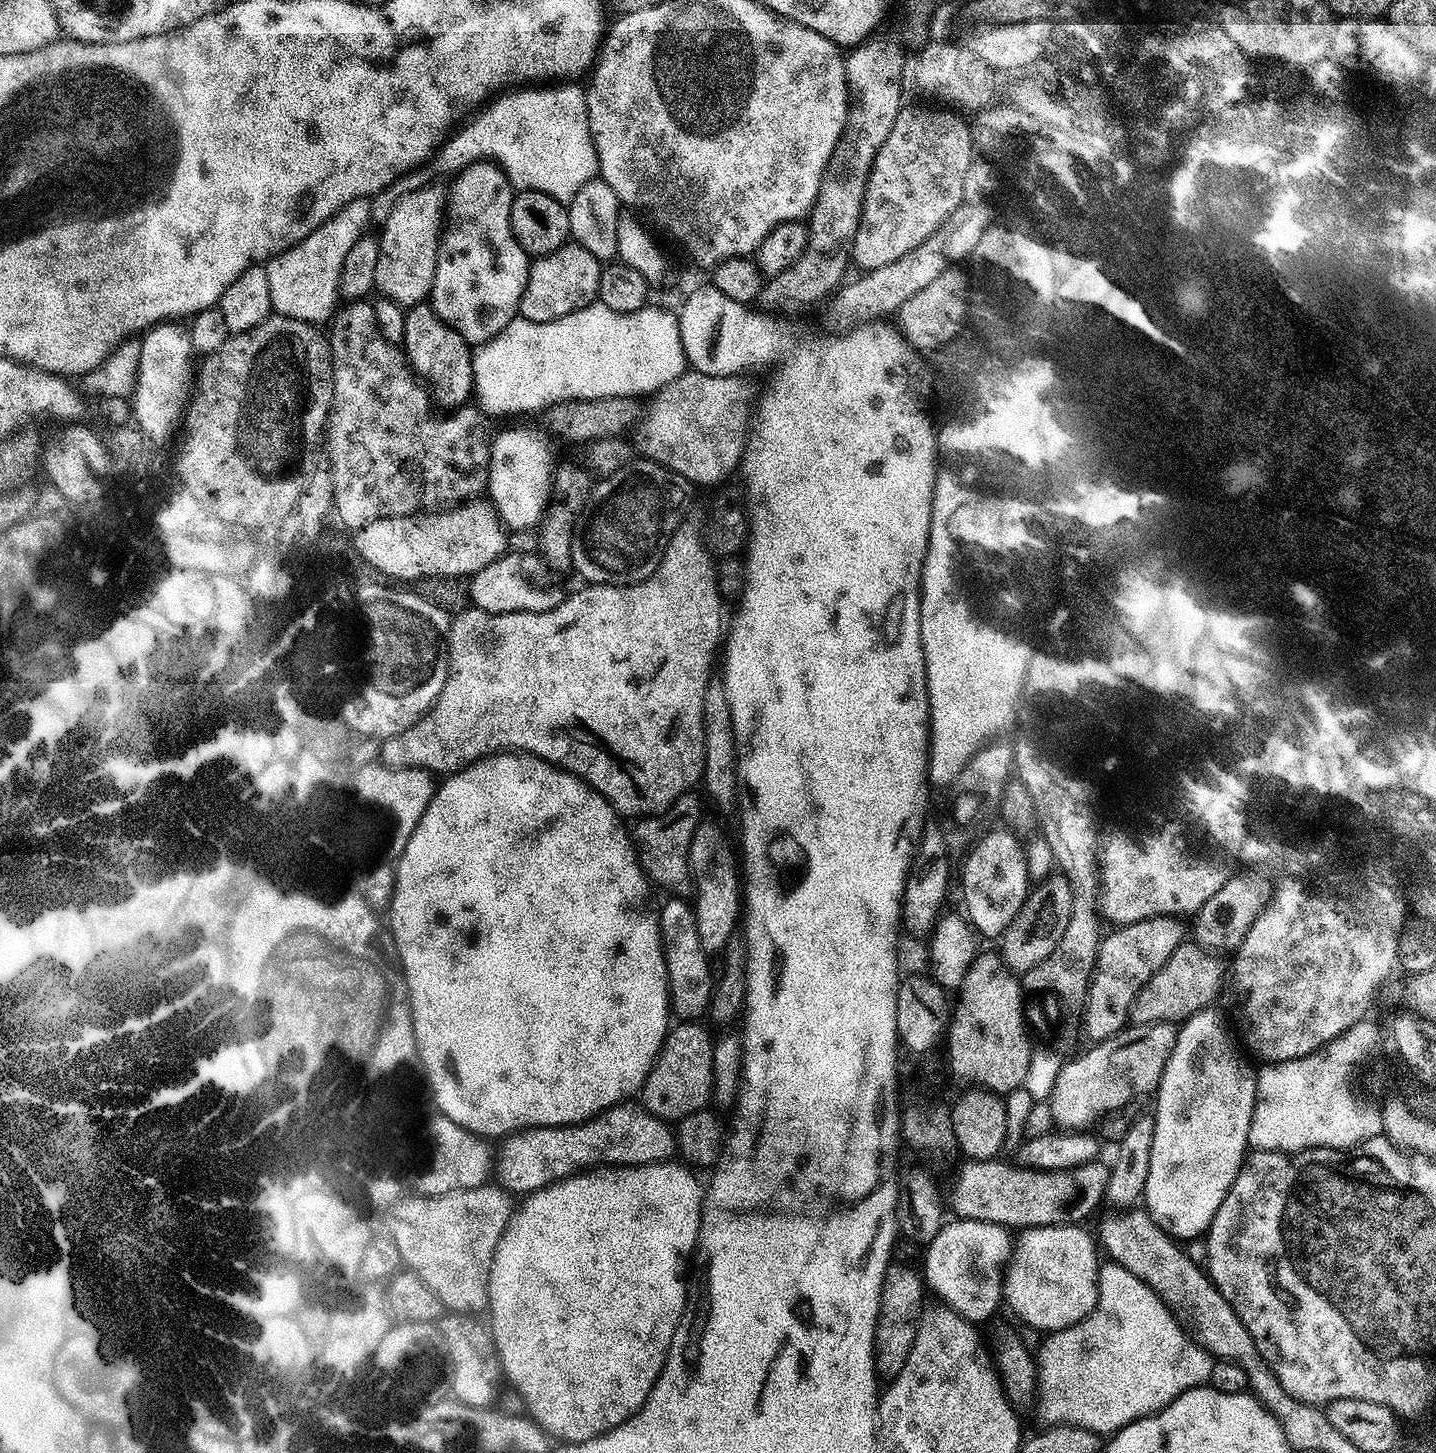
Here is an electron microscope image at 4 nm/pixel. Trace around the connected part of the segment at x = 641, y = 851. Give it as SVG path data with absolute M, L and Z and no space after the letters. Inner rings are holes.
M695 791L682 794L665 812L660 812L657 816L639 817L633 823L636 825L631 825L630 828L632 844L636 847L636 857L640 860L645 876L657 889L665 888L668 894L676 898L687 897L693 891L690 842L702 819L700 800L696 795Z

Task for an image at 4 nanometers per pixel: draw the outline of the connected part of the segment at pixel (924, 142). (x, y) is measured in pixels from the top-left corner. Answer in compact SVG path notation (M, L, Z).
M903 105L889 137L882 144L863 199L862 218L852 247L852 261L861 271L872 271L893 264L912 252L937 232L956 208L964 201L963 179L975 155L969 121L957 111L940 106Z

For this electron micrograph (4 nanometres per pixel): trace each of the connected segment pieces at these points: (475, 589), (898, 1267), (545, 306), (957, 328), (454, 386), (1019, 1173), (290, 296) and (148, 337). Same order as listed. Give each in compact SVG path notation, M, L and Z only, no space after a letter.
M511 552L499 556L494 562L482 566L482 570L472 573L466 585L471 603L475 607L492 614L545 612L564 601L566 589L560 585L561 577L553 572L543 556Z
M889 1263L886 1274L882 1278L880 1309L872 1347L877 1377L884 1382L891 1382L898 1374L902 1374L902 1366L906 1366L906 1358L910 1358L910 1350L914 1346L916 1325L920 1323L926 1307L924 1301L926 1285L923 1275L917 1269L915 1272L908 1264L896 1263Z
M575 242L563 244L554 250L554 254L535 257L528 266L528 281L522 290L519 319L554 322L566 314L574 314L574 310L597 303L601 267L601 260Z
M953 266L942 270L938 278L933 278L927 286L918 290L914 298L910 298L900 307L900 311L895 313L894 320L900 329L902 337L908 341L911 348L915 348L921 354L929 354L935 348L940 348L943 344L948 344L964 328L964 323L970 320L970 276L967 271L963 272L963 267Z
M431 303L414 305L405 311L404 317L406 334L402 351L408 357L408 365L423 381L433 401L441 409L455 410L465 407L473 399L476 386L472 365L473 349L462 338L462 334L458 334L458 330L438 318Z
M969 1159L957 1170L952 1193L947 1193L946 1200L959 1219L1001 1224L1009 1230L1081 1223L1105 1201L1110 1169L1100 1160L1050 1172L1003 1164L1001 1160Z
M367 197L351 200L302 242L267 261L265 268L271 304L277 315L297 318L317 326L332 318L340 296L342 264L358 238L369 231L372 216L370 204Z
M164 321L141 337L139 368L132 393L133 419L137 429L154 446L169 442L177 435L181 420L194 391L194 353L185 327Z

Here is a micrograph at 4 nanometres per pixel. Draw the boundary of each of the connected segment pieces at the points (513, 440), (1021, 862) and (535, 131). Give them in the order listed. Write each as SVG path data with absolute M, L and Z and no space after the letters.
M508 428L505 432L497 431L492 437L486 492L496 511L500 513L501 521L509 529L535 529L548 511L554 481L553 441L537 428Z
M997 829L973 846L962 868L965 915L971 927L981 937L984 935L992 940L997 939L1014 920L1030 891L1023 843L1011 832Z
M577 83L524 86L501 93L466 123L468 124L464 128L451 133L436 150L433 159L428 161L426 171L429 179L441 179L440 176L444 174L452 176L471 164L492 161L503 169L515 189L542 190L551 197L570 202L574 194L599 171L597 152L594 150L592 131L589 128L587 93Z

